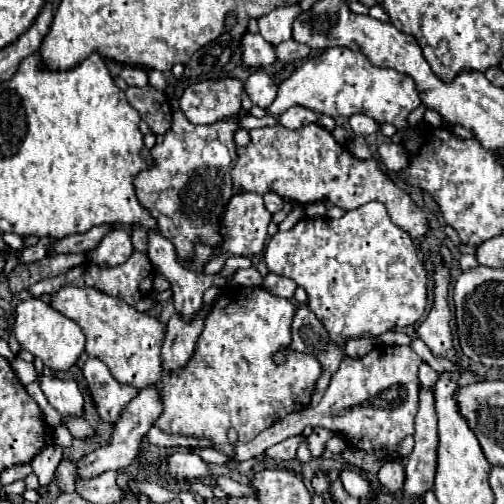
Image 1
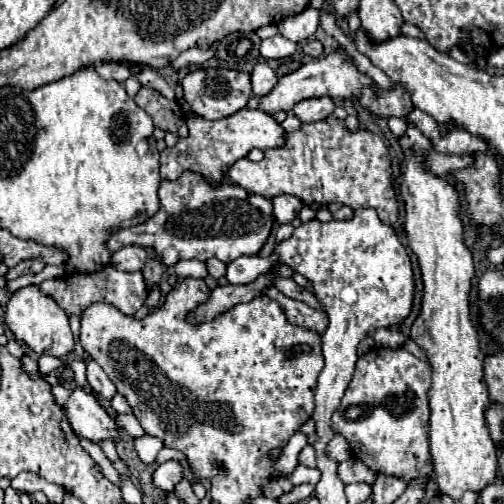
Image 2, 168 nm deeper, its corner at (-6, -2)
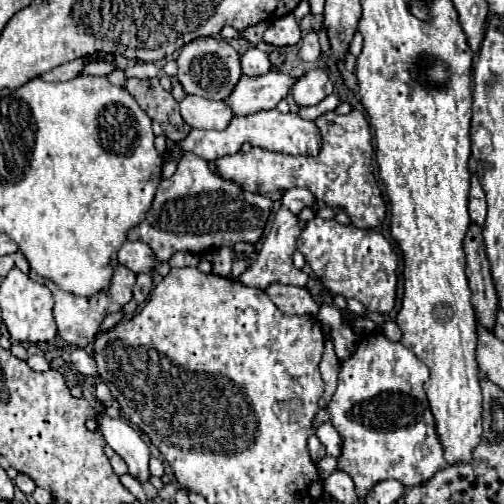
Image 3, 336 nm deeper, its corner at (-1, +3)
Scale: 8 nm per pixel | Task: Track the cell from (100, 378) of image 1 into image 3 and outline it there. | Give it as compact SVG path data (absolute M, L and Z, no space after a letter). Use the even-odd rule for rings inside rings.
M75 348L75 350L71 352L71 364L75 366L75 370L83 376L97 376L95 360L87 352L83 352L83 348Z

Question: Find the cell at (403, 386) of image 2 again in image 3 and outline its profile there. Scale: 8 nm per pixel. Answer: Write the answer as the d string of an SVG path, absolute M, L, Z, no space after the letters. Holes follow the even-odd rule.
M381 332L363 336L357 344L355 354L349 360L341 362L339 384L327 408L331 412L331 424L341 436L341 454L337 458L337 468L353 478L359 502L365 500L367 492L377 482L399 480L403 486L413 488L427 482L435 474L435 470L447 466L443 458L445 448L437 436L435 418L429 410L423 388L427 378L427 366L419 358L415 358L415 354L411 354L411 350L407 350L401 342L391 342Z

